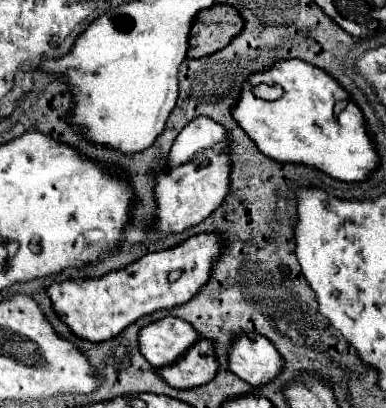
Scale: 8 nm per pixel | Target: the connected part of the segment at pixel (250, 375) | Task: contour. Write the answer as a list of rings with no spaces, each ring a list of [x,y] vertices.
[[[258,334],[240,336],[230,350],[230,370],[254,388],[270,384],[282,374],[284,360],[276,346]]]

